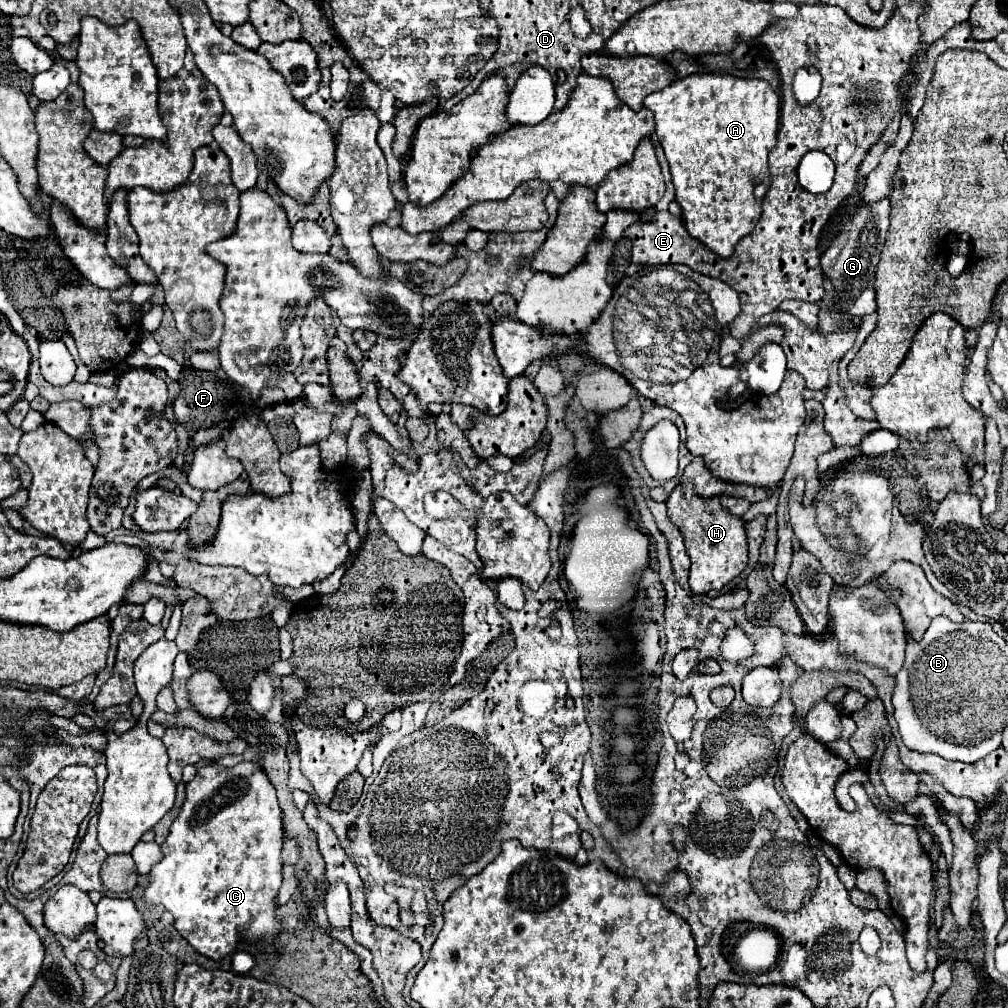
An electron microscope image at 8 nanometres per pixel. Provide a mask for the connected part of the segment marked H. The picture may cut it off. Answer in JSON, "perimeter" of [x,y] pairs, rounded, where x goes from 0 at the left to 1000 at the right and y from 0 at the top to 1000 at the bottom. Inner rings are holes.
{"perimeter":[[[685,477],[671,481],[661,497],[665,517],[675,525],[679,533],[679,541],[683,553],[687,557],[685,563],[685,584],[688,588],[702,588],[704,584],[716,584],[724,578],[730,570],[734,570],[742,561],[742,541],[740,541],[740,527],[738,517],[722,509],[716,503],[712,491],[704,495],[696,495],[688,489]]]}

